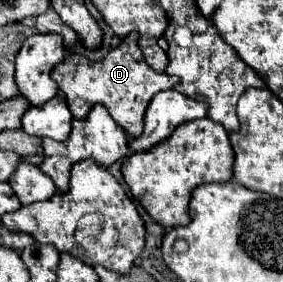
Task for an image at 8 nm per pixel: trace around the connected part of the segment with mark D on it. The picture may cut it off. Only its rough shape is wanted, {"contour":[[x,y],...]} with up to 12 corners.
{"contour":[[131,33],[103,61],[53,69],[75,119],[101,103],[129,137],[171,75],[145,63]]}

